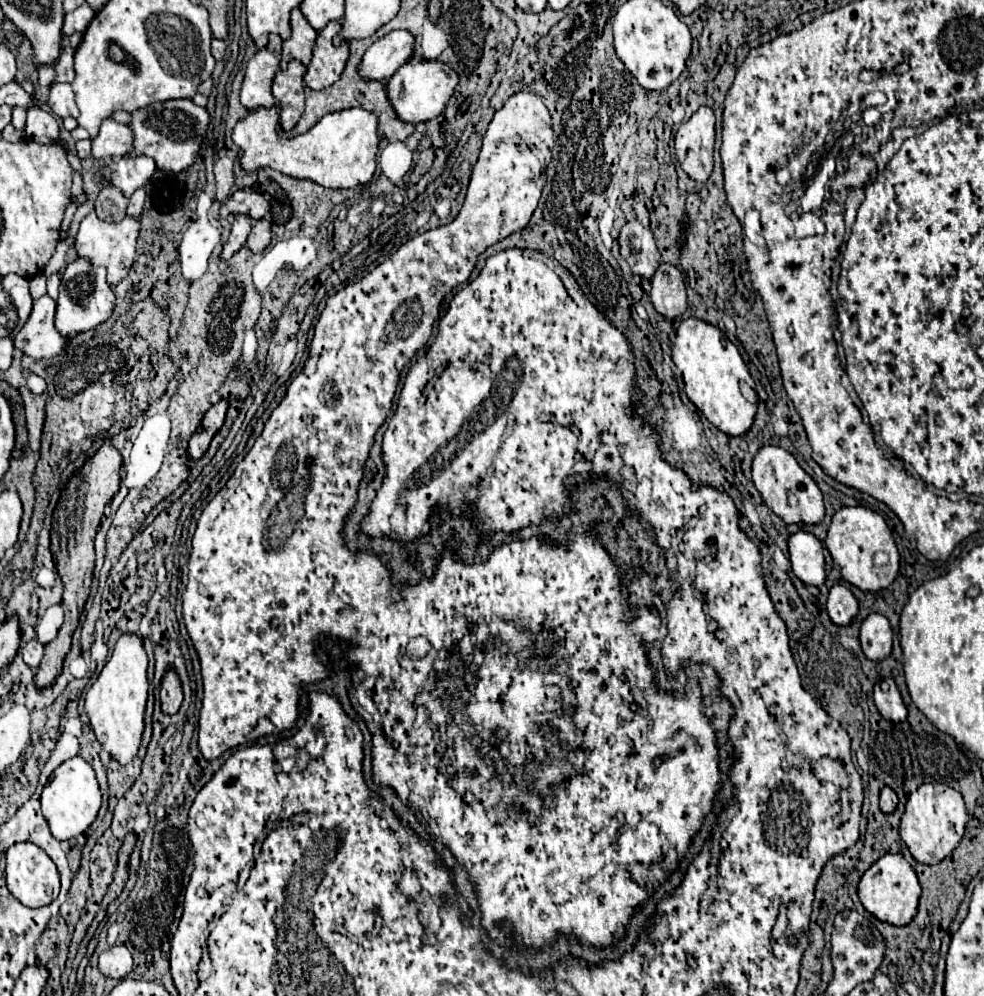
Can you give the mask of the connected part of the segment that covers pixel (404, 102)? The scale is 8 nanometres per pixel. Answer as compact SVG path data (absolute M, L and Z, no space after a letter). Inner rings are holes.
M410 59L392 75L392 79L386 83L386 91L398 117L402 117L402 121L416 125L442 115L458 83L460 83L460 75L450 65L440 61L428 61L428 59Z

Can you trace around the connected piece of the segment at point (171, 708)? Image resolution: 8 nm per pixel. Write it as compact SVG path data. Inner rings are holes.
M170 667L162 679L160 687L160 701L162 701L162 711L164 713L176 713L182 703L182 683L178 679L178 673L174 667Z

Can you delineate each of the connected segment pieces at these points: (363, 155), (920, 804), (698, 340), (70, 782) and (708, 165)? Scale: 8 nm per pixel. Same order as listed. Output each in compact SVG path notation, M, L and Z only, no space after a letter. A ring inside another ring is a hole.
M274 107L250 111L250 115L232 131L234 143L242 149L242 169L256 171L260 167L276 169L296 179L308 179L330 189L348 189L364 185L372 179L376 169L376 151L382 141L378 131L378 117L366 109L342 109L324 115L310 131L292 139L280 137L278 113Z
M920 785L906 803L906 811L900 821L900 837L908 845L912 857L920 863L938 863L948 857L964 835L968 813L964 809L962 795L948 785Z
M696 317L684 319L672 345L672 361L684 377L684 391L688 399L706 415L712 425L734 437L744 435L750 429L756 415L756 405L744 399L740 393L740 381L744 379L752 385L752 379L736 345L716 325Z
M78 755L72 757L70 761L64 761L48 779L40 803L42 803L42 813L50 825L52 835L58 841L66 841L72 837L82 835L96 819L98 809L100 809L102 793L98 789L98 781L94 775L94 769Z
M700 107L686 123L682 123L674 143L680 167L694 181L706 181L712 173L712 153L714 153L712 109Z

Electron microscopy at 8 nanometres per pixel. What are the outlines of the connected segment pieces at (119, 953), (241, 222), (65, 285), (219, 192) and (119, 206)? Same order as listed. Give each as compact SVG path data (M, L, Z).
M114 945L100 953L98 967L106 977L122 979L132 971L132 953L124 945Z
M236 215L234 217L234 223L232 223L232 231L230 231L230 237L224 245L224 251L222 251L222 259L228 261L238 249L242 249L246 245L246 239L252 231L252 219L248 215Z
M76 257L66 265L60 285L58 313L56 313L56 325L60 333L66 333L66 337L74 337L80 331L96 327L98 323L106 321L112 315L114 305L116 305L116 293L114 285L108 285L106 281L106 267L94 267L86 257Z
M222 155L218 157L216 165L214 165L214 173L216 173L216 199L218 201L226 201L230 195L230 189L234 185L234 159L236 155Z
M104 187L96 197L96 215L102 221L108 223L122 221L126 217L126 207L128 207L128 199L116 187Z

